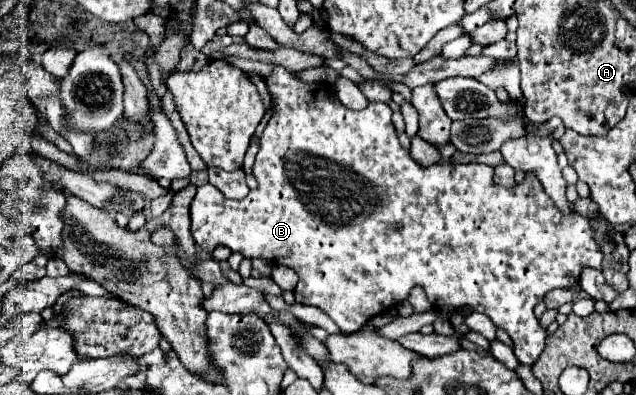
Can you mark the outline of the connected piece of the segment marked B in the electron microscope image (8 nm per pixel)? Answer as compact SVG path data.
M280 64L272 66L272 74L268 78L264 78L264 82L270 88L272 98L274 98L274 114L272 114L268 126L264 128L264 132L260 136L260 148L258 148L258 154L256 154L254 176L258 180L258 188L250 190L250 194L242 200L228 200L228 198L224 198L224 194L220 190L212 188L210 184L200 186L194 200L192 200L192 206L190 206L192 236L194 236L196 244L208 254L212 254L216 250L216 246L222 244L222 246L228 246L232 252L240 252L244 258L264 256L274 264L278 262L278 264L294 268L298 278L300 278L298 286L294 288L296 302L318 306L340 326L340 330L344 334L358 332L360 326L366 320L380 314L380 310L390 310L398 302L406 300L410 290L414 286L420 286L420 288L424 288L424 292L426 292L426 296L428 296L428 300L432 302L434 308L470 306L476 312L482 312L482 314L490 316L492 322L498 328L504 328L506 334L512 338L516 358L522 364L532 366L536 362L536 358L540 356L540 352L544 350L544 344L528 344L528 324L536 322L534 306L538 302L542 302L544 294L554 290L554 288L576 286L582 266L600 268L602 254L594 254L596 252L594 242L592 242L594 236L592 236L592 228L590 228L588 220L584 216L576 214L576 212L564 218L558 212L558 208L548 200L544 188L538 184L534 174L526 174L524 184L516 184L514 188L504 188L504 186L494 184L494 168L484 166L484 164L448 164L446 162L446 164L432 164L428 168L420 168L410 158L410 154L400 146L394 124L392 124L392 108L384 102L372 102L370 100L364 110L350 110L336 96L330 96L330 86L328 84L324 84L324 82L310 82L308 84L298 76L298 72L288 70Z

